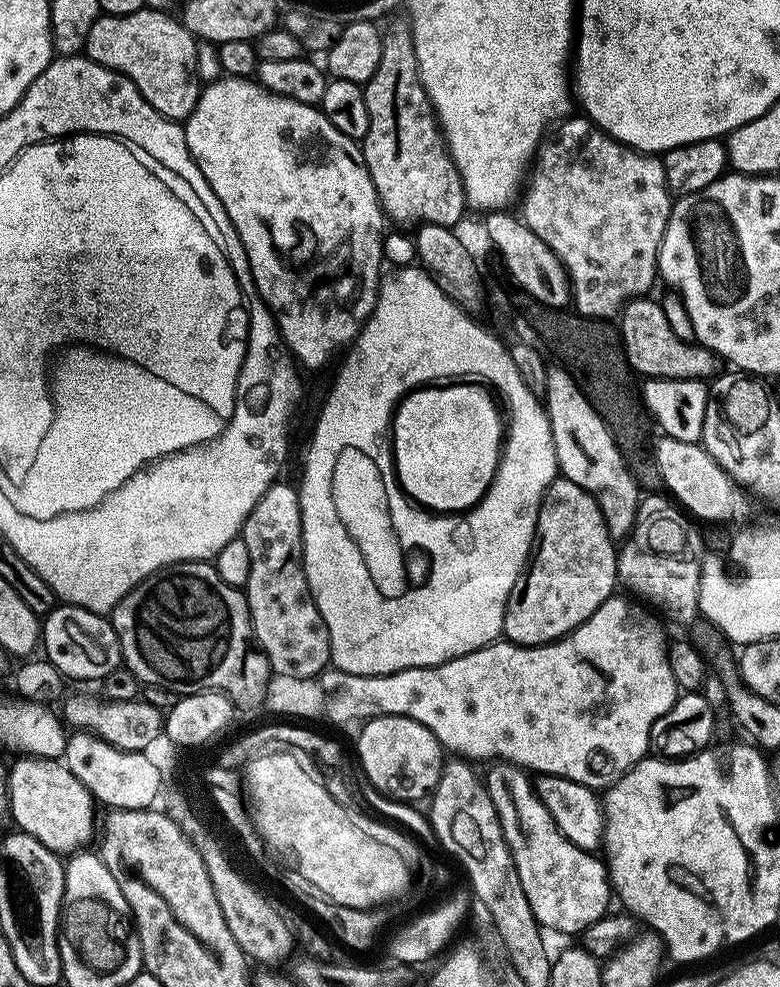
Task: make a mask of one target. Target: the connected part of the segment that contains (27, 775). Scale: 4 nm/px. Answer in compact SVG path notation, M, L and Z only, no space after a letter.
M25 755L20 761L8 769L8 793L12 803L11 817L16 820L15 827L19 831L30 834L42 842L51 852L72 854L83 849L84 844L92 836L92 804L94 797L88 787L72 773L67 764L56 758Z

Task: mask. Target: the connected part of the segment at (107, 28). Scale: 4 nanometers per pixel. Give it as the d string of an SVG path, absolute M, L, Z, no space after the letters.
M151 6L125 16L101 15L88 35L86 55L95 64L121 72L167 120L183 122L196 109L202 83L196 77L198 41L179 19Z

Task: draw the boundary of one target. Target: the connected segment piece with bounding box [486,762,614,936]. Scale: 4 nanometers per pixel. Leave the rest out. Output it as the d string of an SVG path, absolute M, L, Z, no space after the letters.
M496 762L486 772L486 783L490 794L493 810L498 814L500 825L504 831L504 837L508 843L508 849L513 858L513 864L517 868L518 880L522 890L525 891L526 901L530 904L534 918L541 929L549 932L565 932L572 936L587 932L590 926L597 924L603 916L609 915L608 899L614 896L614 889L608 878L608 869L599 855L583 852L554 822L550 810L546 808L536 792L533 777L518 764Z

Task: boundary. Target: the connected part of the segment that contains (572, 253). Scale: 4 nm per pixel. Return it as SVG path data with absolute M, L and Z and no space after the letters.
M576 115L559 121L560 129L553 131L537 148L523 189L522 219L563 262L572 284L575 311L581 316L612 318L629 300L651 293L648 291L652 283L657 283L660 243L666 234L674 196L668 190L664 161L659 155L627 148L607 136L587 116Z

